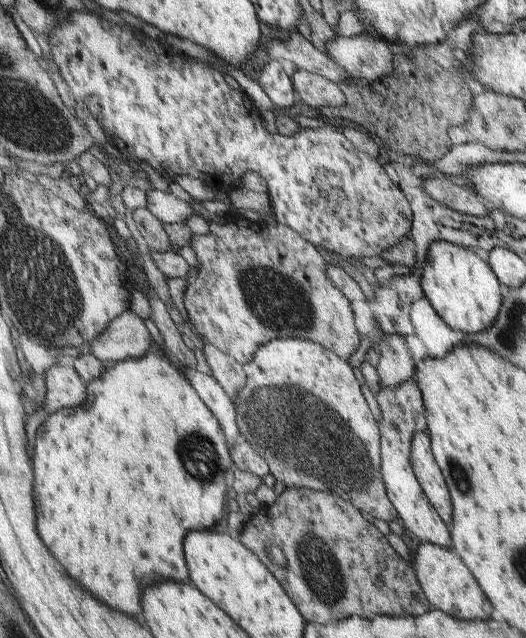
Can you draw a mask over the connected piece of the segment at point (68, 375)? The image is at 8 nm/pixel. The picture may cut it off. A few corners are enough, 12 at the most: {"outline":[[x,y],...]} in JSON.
{"outline":[[56,363],[44,373],[46,399],[28,416],[28,455],[43,419],[87,401],[75,366]]}

